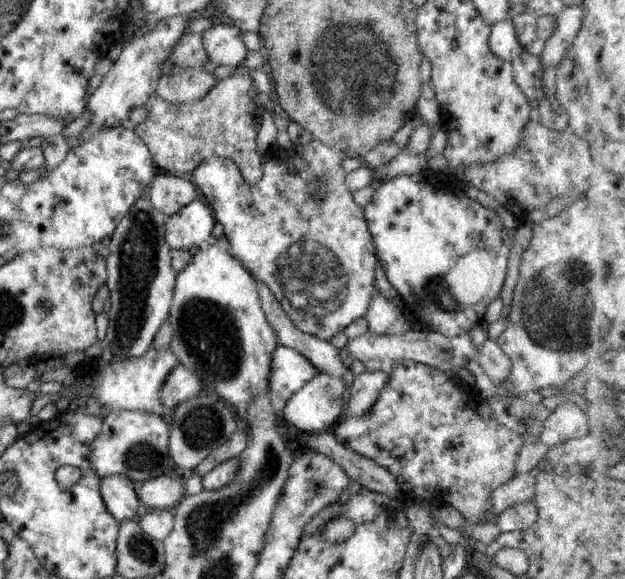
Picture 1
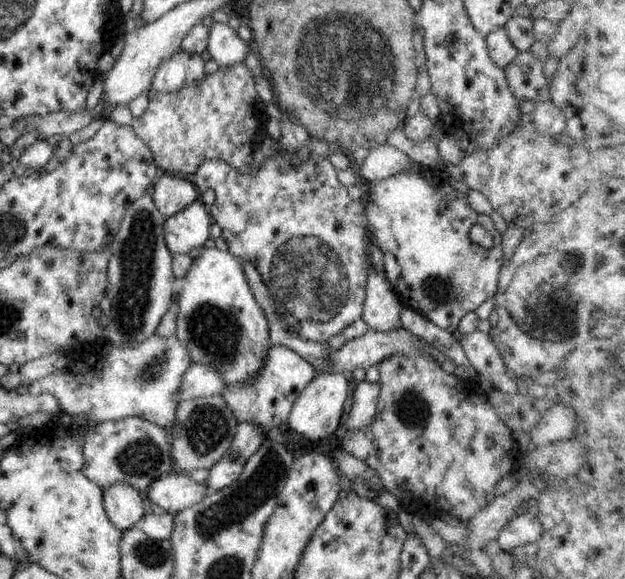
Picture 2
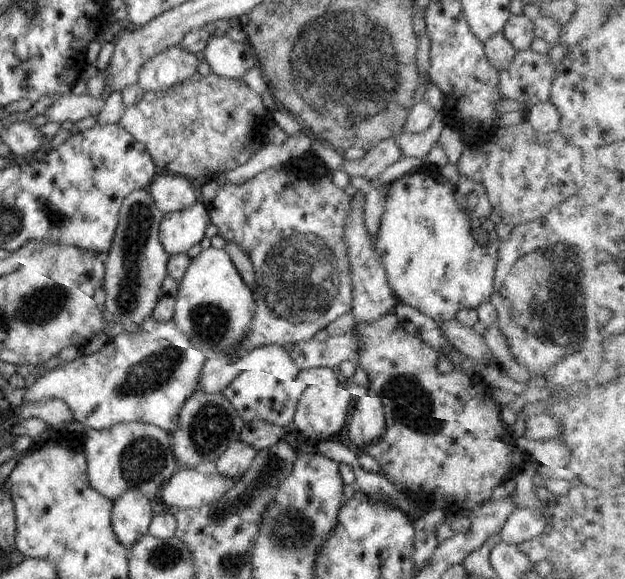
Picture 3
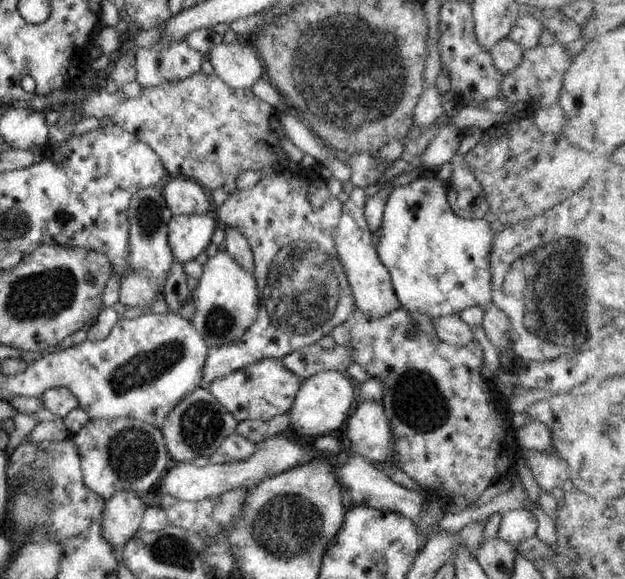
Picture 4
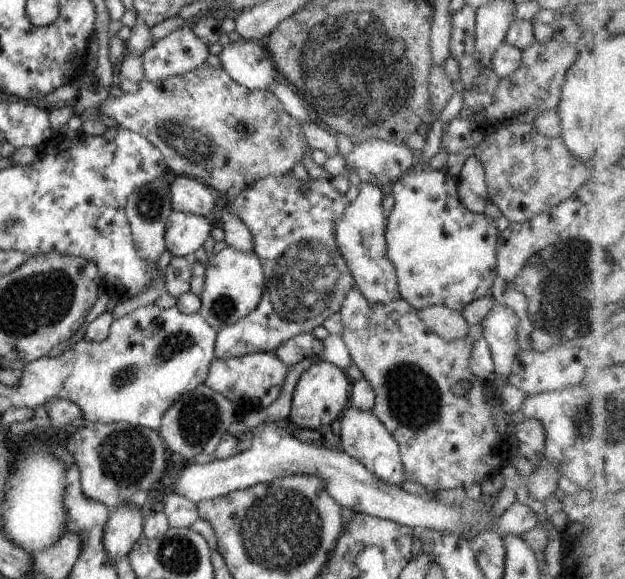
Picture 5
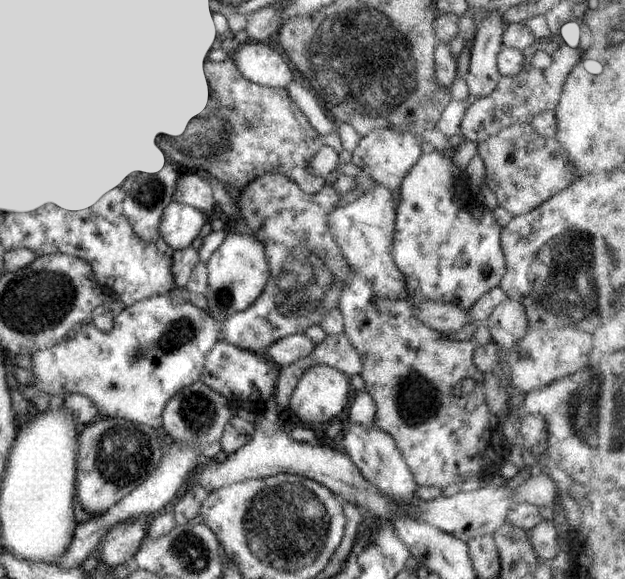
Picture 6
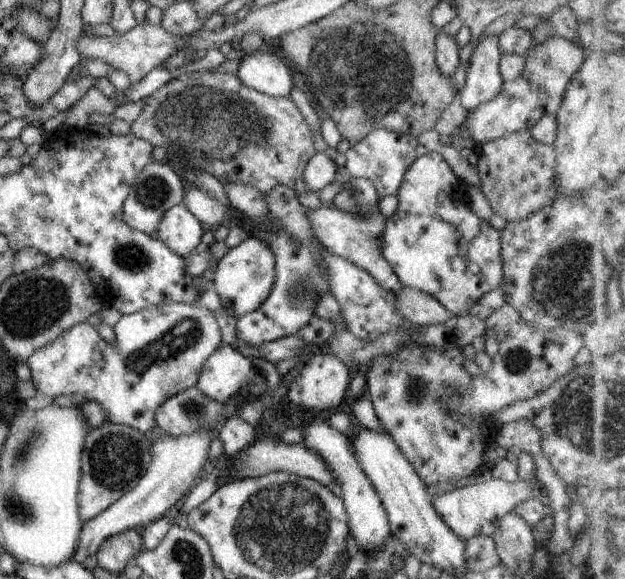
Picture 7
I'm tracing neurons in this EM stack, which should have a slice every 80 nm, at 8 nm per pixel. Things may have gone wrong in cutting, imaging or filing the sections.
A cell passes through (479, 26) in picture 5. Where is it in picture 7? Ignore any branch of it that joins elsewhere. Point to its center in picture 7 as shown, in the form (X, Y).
(483, 82)

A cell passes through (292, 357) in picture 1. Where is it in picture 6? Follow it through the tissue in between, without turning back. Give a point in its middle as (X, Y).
(237, 375)

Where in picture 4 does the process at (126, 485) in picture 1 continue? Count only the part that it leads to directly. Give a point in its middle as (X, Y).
(123, 512)

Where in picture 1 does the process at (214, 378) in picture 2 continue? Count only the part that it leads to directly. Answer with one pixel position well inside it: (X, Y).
(181, 383)

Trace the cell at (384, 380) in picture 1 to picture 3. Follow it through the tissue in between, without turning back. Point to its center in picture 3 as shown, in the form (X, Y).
(366, 425)

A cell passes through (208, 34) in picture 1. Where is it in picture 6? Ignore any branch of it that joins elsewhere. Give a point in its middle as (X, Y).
(257, 60)

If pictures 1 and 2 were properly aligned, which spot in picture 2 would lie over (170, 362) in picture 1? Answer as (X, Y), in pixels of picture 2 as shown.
(171, 364)

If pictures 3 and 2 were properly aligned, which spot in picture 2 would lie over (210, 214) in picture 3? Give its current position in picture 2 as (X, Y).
(213, 214)

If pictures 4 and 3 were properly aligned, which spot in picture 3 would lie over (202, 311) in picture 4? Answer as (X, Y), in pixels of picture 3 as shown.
(196, 302)

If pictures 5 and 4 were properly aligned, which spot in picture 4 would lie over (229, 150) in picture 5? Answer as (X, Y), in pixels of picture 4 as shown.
(227, 153)

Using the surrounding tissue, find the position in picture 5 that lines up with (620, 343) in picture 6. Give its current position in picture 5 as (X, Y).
(611, 353)

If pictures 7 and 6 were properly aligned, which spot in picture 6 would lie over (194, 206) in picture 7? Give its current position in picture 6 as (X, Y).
(192, 198)

